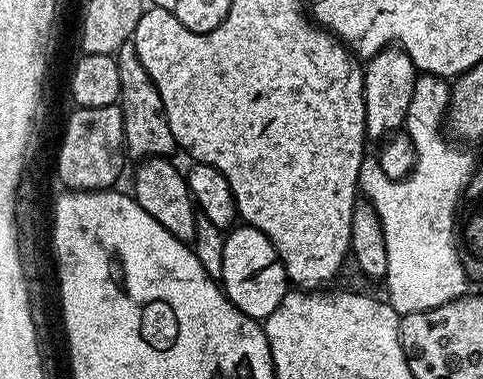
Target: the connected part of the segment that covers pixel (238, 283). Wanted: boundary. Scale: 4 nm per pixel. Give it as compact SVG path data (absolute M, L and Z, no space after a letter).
M240 224L224 236L225 260L221 262L221 288L231 302L254 321L262 322L288 293L287 272L269 239L251 225Z

